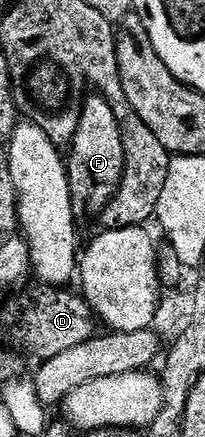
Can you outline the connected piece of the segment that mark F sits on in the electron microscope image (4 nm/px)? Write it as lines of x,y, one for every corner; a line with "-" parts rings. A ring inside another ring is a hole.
92,95
80,105
78,130
74,130
74,138
66,152
72,209
78,218
98,218
116,197
124,180
124,143
116,112
105,96

